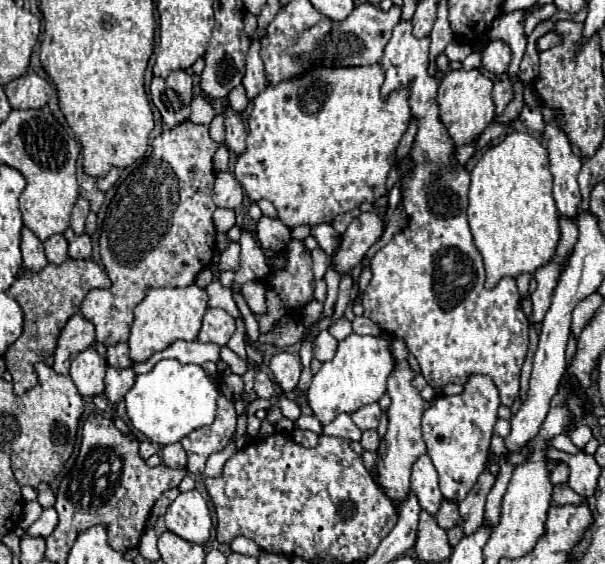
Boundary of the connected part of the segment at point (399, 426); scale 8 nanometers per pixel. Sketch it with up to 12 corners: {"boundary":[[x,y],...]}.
{"boundary":[[396,337],[388,377],[388,433],[376,481],[392,501],[410,489],[426,451],[420,419],[430,403],[412,385],[406,341]]}

